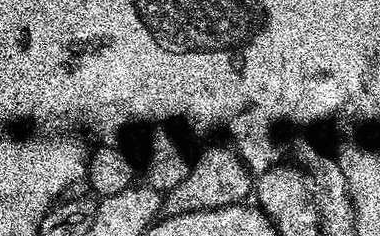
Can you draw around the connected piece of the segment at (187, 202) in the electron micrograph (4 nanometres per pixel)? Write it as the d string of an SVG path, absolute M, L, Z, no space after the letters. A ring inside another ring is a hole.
M203 151L190 162L189 171L162 198L162 212L165 215L202 211L207 208L236 206L242 204L252 194L255 187L254 176L250 175L243 158L237 151Z

